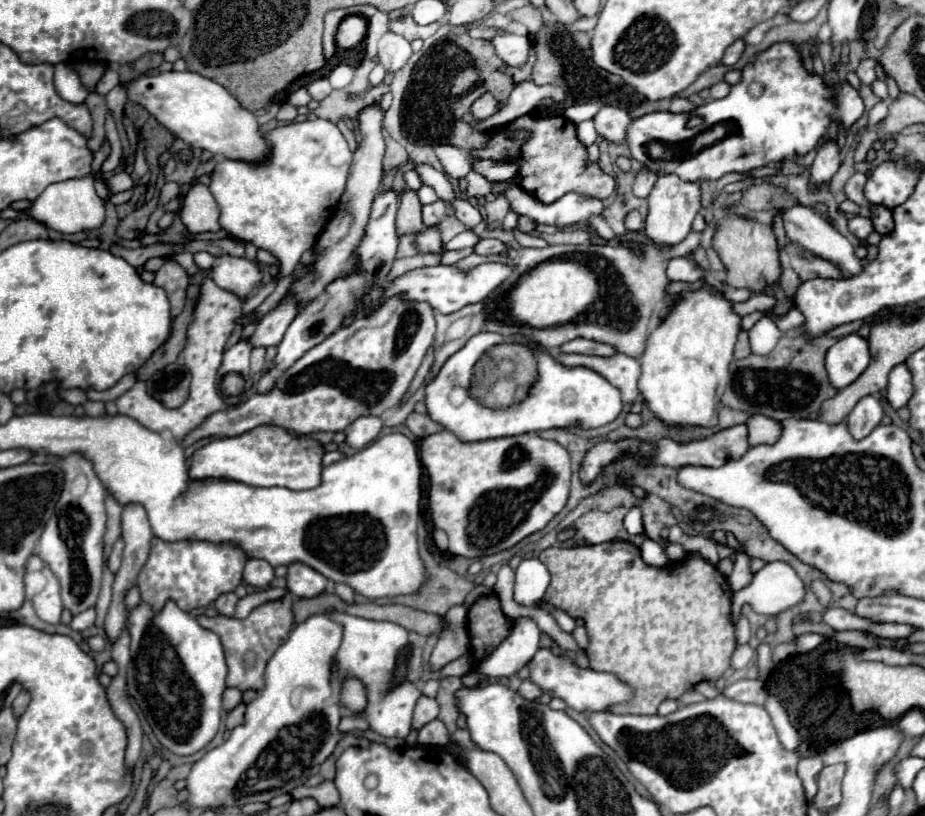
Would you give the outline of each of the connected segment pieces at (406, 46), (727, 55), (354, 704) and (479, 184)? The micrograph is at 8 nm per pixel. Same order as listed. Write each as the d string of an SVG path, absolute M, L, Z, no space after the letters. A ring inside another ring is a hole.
M386 32L378 42L378 58L388 72L396 72L398 68L402 68L408 62L410 54L412 54L410 42L400 34Z
M736 40L734 44L730 44L730 46L726 48L726 52L724 52L722 64L724 64L724 66L734 66L734 64L740 60L740 56L742 56L744 46L746 46L746 44L744 44L742 40Z
M348 678L348 680L344 682L342 704L344 704L348 710L352 710L354 714L358 714L360 708L364 708L364 704L366 704L366 692L364 692L364 684L360 684L360 680Z
M470 170L470 174L466 176L466 182L468 182L468 186L466 186L468 198L484 198L484 196L492 194L492 182L476 170Z

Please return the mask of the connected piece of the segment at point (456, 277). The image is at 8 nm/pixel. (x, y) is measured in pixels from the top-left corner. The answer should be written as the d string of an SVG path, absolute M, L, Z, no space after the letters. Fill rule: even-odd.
M484 262L468 272L456 268L456 266L434 266L434 268L418 268L412 272L406 272L402 278L384 284L386 298L392 298L396 294L402 294L404 300L428 300L434 310L442 314L452 314L468 304L476 304L484 300L488 294L492 294L510 274L514 272L512 264L502 262Z

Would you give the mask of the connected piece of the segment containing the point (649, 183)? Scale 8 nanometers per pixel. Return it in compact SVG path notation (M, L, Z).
M642 168L638 174L636 174L636 180L634 180L634 194L638 198L646 198L654 186L654 182L658 180L658 174L648 170L648 168Z

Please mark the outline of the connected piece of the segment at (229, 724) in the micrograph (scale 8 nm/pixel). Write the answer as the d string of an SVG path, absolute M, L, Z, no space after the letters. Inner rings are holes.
M240 704L240 706L236 706L236 708L228 714L228 720L226 720L226 728L228 728L228 730L234 730L236 726L240 726L240 724L244 722L244 710L246 710L246 706Z

